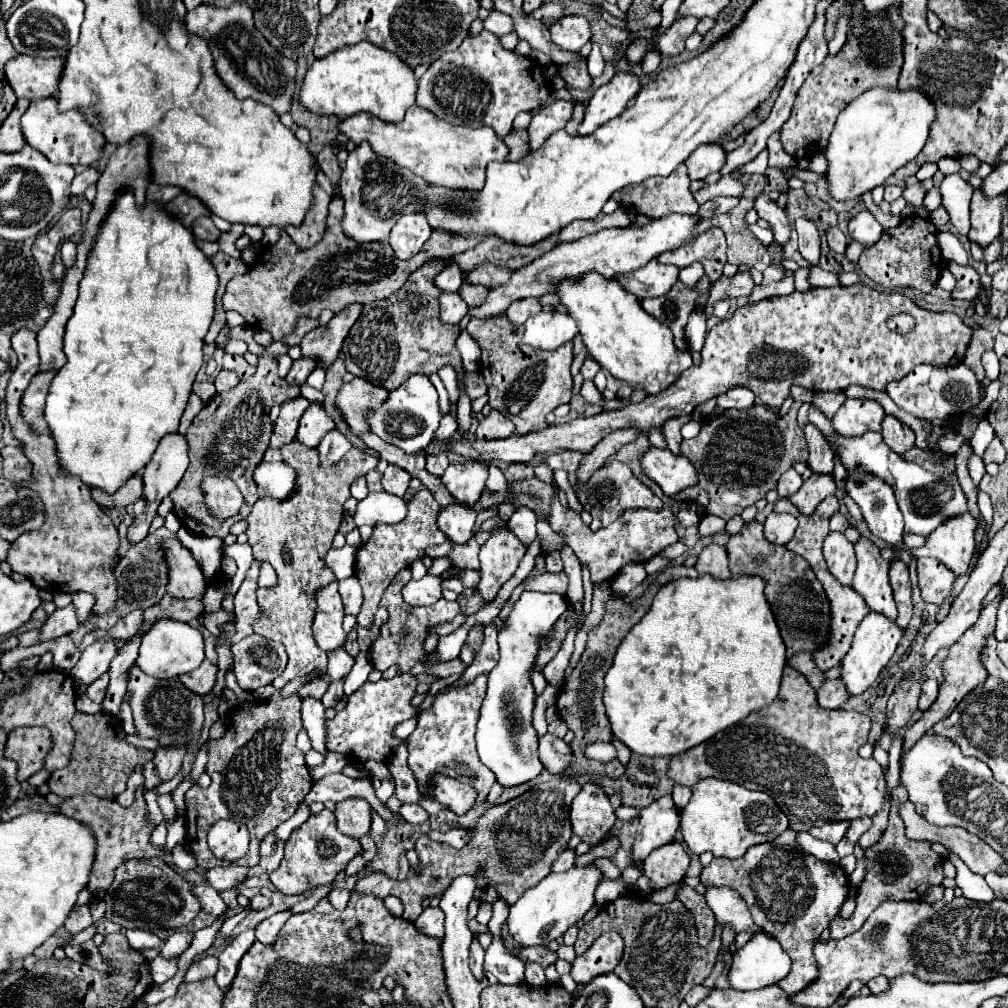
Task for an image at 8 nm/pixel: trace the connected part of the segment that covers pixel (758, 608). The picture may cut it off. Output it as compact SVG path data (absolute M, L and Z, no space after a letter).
M700 576L700 578L680 578L676 582L670 582L658 590L654 596L654 602L646 616L628 632L628 636L622 640L614 662L610 670L606 672L606 690L604 690L604 706L606 716L610 722L610 730L616 740L620 740L624 746L628 746L634 754L642 756L676 756L692 746L698 746L712 738L716 732L744 720L754 710L766 708L776 698L776 692L780 688L782 670L786 666L786 648L780 638L780 630L774 622L772 610L768 608L768 602L764 602L764 580L756 576L744 576L738 580L712 580L712 576Z

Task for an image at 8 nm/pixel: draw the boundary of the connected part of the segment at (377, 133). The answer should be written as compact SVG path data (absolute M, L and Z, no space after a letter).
M412 106L406 112L406 120L400 124L388 124L370 114L356 114L342 120L338 132L348 136L356 146L366 140L378 156L396 162L400 168L412 170L428 184L446 188L480 190L484 186L486 164L492 160L506 160L506 144L492 132L492 128L454 126L418 106Z

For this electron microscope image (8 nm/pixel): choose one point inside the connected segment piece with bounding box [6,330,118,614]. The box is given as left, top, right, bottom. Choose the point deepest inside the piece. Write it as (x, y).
(76, 547)

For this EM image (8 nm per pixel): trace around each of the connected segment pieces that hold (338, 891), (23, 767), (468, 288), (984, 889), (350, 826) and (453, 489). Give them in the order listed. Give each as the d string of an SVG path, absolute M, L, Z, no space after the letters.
M334 888L330 894L328 894L328 902L338 908L338 910L344 910L346 904L348 904L348 898L350 898L350 892L344 890L344 888Z
M28 726L14 728L8 734L4 756L18 762L18 780L24 782L44 768L44 758L50 750L52 750L50 732L46 728Z
M464 282L464 284L460 286L460 292L458 292L458 294L460 294L460 298L462 298L468 306L476 306L476 304L482 304L482 302L484 302L484 296L488 294L488 288Z
M952 852L948 856L950 856L950 862L958 868L956 886L962 890L962 896L968 900L976 900L976 902L990 902L994 898L994 892L986 884L986 880L982 876L976 876L974 872L968 872L968 866L964 866L962 860L952 856Z
M346 798L336 804L336 820L340 832L362 838L370 832L370 804L364 798Z
M470 460L462 464L450 464L440 480L456 500L464 504L474 504L486 490L486 478L488 466Z

